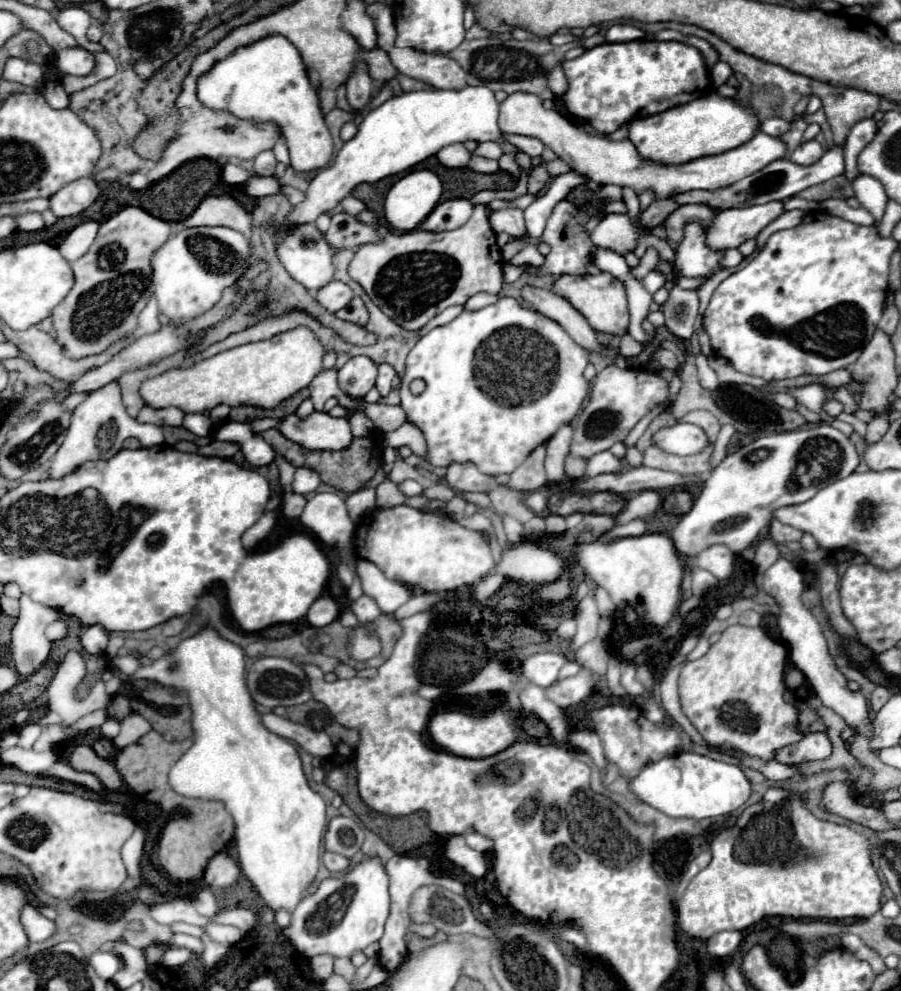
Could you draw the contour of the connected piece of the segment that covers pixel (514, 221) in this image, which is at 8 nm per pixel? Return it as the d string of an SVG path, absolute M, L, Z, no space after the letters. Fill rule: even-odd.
M508 208L508 210L500 210L500 212L492 212L490 214L490 226L492 226L492 230L496 234L506 232L512 240L524 238L528 244L534 244L534 246L540 244L540 240L526 238L528 232L526 232L526 226L524 226L524 216L522 216L522 210L518 210L518 208Z

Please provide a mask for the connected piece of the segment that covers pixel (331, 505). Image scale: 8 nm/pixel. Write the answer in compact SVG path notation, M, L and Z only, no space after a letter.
M320 492L308 500L300 522L312 530L326 546L334 548L338 560L356 570L356 562L350 556L350 540L354 536L356 524L350 520L346 502L336 492Z

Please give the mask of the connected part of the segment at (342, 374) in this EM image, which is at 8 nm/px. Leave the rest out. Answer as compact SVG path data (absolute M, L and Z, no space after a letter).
M354 356L338 370L338 388L352 400L364 398L364 394L374 386L376 374L376 364L370 358Z

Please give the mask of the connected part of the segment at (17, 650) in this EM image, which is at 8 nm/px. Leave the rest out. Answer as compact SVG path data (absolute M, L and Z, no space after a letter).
M28 596L20 598L20 616L12 628L10 642L12 662L20 676L34 674L50 656L52 642L44 636L44 628L58 618L56 610L32 602Z

